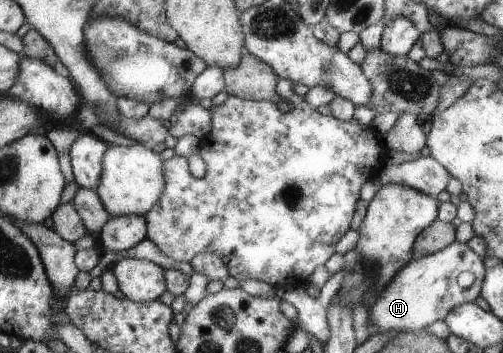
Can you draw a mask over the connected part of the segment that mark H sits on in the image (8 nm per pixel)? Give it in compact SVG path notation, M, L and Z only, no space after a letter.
M455 241L435 254L414 258L396 272L372 304L368 312L368 324L374 327L372 335L389 331L423 332L434 322L446 319L458 306L476 301L482 294L487 273L484 257L477 254L468 242Z

